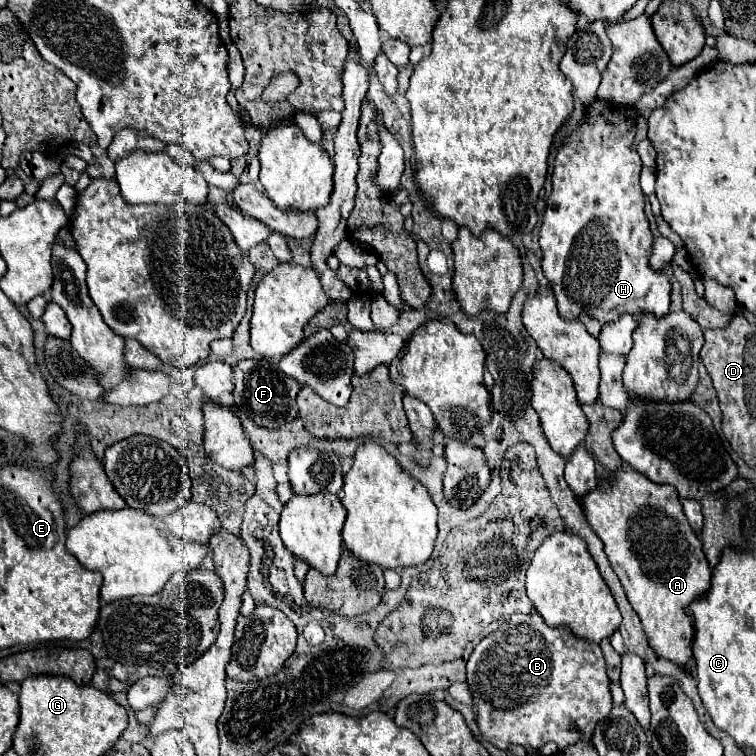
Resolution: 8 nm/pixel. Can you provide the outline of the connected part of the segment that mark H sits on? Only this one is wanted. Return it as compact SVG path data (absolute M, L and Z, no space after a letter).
M595 100L583 118L583 126L557 150L551 176L553 192L547 198L539 244L543 250L541 268L553 288L563 320L577 320L581 314L587 314L601 324L611 324L625 312L647 312L655 318L669 314L669 278L649 266L653 234L643 212L645 194L639 186L641 160L633 148L633 140L635 120L629 118L627 108L615 108L613 104Z

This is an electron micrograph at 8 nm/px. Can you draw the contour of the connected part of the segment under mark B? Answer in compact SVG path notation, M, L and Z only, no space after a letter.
M537 612L533 614L515 614L509 624L501 624L493 634L485 636L473 650L473 654L469 656L467 660L467 684L471 688L471 694L473 694L473 708L477 710L477 726L483 734L485 740L489 740L495 748L501 748L505 750L509 744L519 744L519 746L533 746L533 748L541 748L543 744L547 742L555 742L559 750L565 750L567 746L573 746L581 740L589 740L593 736L593 730L595 726L605 720L613 708L611 704L611 692L609 692L609 686L611 686L611 680L607 676L607 668L605 668L605 658L603 658L603 652L597 644L589 644L585 640L577 640L571 632L567 632L567 628L549 628L541 616Z

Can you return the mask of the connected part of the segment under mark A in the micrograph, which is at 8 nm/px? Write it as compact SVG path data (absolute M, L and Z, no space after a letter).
M625 468L617 472L617 476L611 476L611 480L601 480L599 486L583 498L583 510L591 528L603 540L605 554L615 574L619 576L633 610L641 618L643 632L649 640L649 646L661 658L671 660L679 664L681 668L685 668L693 656L691 652L693 624L691 624L687 608L689 604L693 604L695 600L699 600L701 596L709 592L711 568L701 550L701 540L697 538L697 534L689 528L689 522L685 520L677 490L669 484L655 484L649 478L641 476L639 472Z

